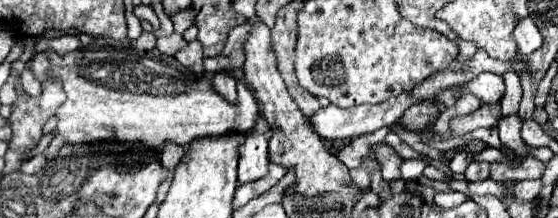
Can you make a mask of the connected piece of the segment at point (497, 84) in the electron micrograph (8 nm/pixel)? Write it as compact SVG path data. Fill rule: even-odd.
M481 73L475 79L471 79L469 83L459 85L459 95L471 91L475 97L479 97L481 101L499 101L505 92L505 84L501 75L491 75L491 73Z

